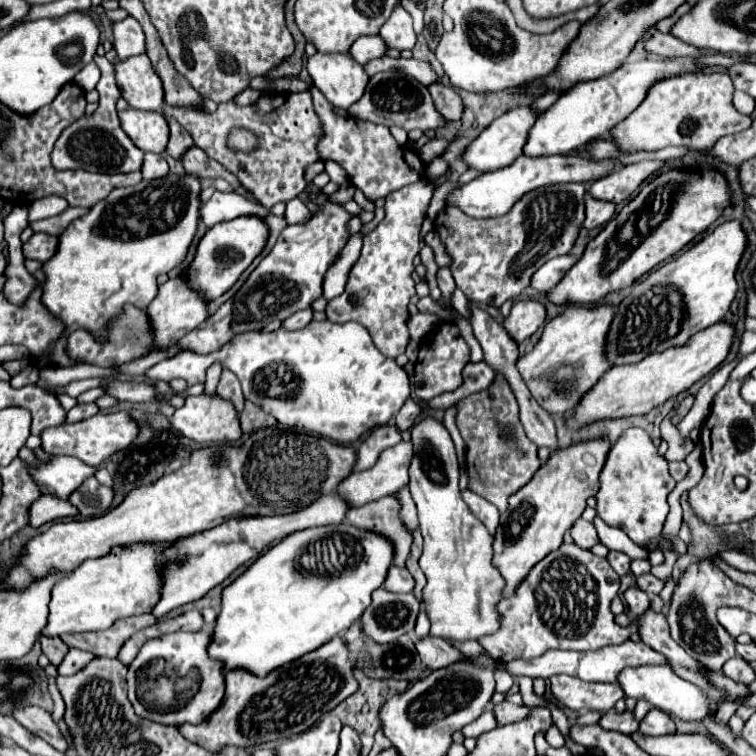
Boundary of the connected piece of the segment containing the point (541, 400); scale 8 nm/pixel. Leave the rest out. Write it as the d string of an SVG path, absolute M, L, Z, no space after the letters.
M608 303L596 305L596 307L580 307L580 305L566 305L562 315L554 317L546 327L540 337L540 341L534 345L530 353L518 359L518 371L522 379L526 381L530 393L538 401L540 407L544 407L550 415L564 415L566 411L574 411L580 399L590 391L596 381L612 367L610 361L606 359L606 333L610 331L610 323L614 319L616 309Z

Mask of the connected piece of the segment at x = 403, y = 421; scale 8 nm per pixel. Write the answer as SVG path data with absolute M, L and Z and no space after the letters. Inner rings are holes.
M410 397L398 411L398 415L395 417L395 425L398 425L400 431L410 431L418 423L423 411L424 409Z

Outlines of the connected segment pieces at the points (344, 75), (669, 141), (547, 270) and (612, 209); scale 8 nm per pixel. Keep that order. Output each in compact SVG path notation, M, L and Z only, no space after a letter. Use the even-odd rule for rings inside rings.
M316 53L306 61L312 83L340 109L356 103L368 83L364 67L350 53Z
M726 73L680 75L670 83L658 83L642 105L610 131L612 143L622 151L654 151L668 145L684 145L694 151L710 149L720 137L744 131L752 123L748 115L738 113L730 103L732 91L734 85Z
M562 255L562 257L554 257L550 259L544 267L540 267L534 275L532 275L532 287L536 291L550 291L552 287L556 287L560 283L560 279L566 275L566 271L578 261L576 255Z
M588 195L586 197L586 219L584 219L582 227L586 227L586 229L602 227L614 217L614 213L616 213L616 205L614 203L590 199L590 195Z

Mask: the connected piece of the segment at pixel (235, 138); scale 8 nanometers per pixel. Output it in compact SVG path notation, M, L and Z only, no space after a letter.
M234 129L230 133L230 149L234 151L252 151L256 145L256 137L250 131L242 131L242 129Z

